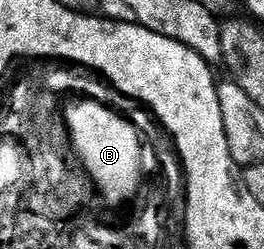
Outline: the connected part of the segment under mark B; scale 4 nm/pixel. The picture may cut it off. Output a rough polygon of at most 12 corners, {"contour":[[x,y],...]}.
{"contour":[[85,98],[62,104],[81,152],[109,200],[134,191],[136,128]]}

